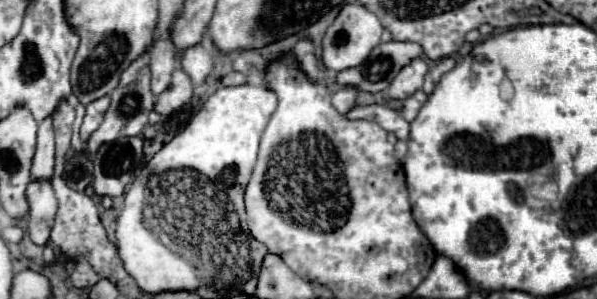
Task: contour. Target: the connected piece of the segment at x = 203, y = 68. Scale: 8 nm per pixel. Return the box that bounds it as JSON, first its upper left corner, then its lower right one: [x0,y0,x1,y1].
[182,44,214,86]

